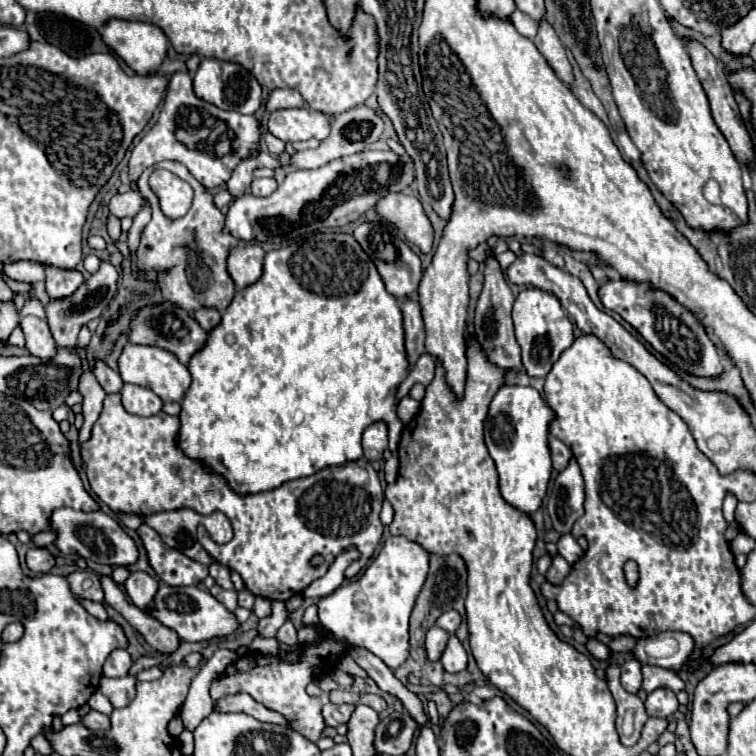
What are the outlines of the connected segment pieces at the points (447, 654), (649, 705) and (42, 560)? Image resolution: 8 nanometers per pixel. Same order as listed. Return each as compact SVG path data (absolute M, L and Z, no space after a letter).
M451 636L449 642L447 642L447 648L441 656L441 664L447 672L455 674L455 672L461 672L467 668L467 652L463 648L463 644L457 640L457 636Z
M657 688L653 690L647 700L645 700L645 710L649 716L655 716L655 718L667 718L671 714L675 714L675 710L679 708L679 702L677 702L677 696L675 692L667 690L667 688Z
M29 548L27 550L27 568L39 574L49 572L55 566L55 558L47 548Z

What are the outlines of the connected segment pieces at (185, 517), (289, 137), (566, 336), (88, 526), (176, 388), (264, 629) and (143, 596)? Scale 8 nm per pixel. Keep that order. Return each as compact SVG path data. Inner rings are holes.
M193 510L159 512L143 516L143 522L153 530L157 530L157 534L169 548L175 548L185 556L189 556L191 560L201 562L205 566L213 564L213 558L201 548L197 540L197 524L201 522L201 516L197 512Z
M287 108L287 110L275 110L269 116L267 128L271 134L285 142L297 142L297 140L325 140L329 136L329 116L323 112L307 110L307 108Z
M527 288L527 290L519 292L519 296L515 298L515 304L513 304L513 324L515 324L517 344L521 346L523 366L529 376L545 378L549 374L553 362L557 362L559 354L565 348L569 348L575 340L573 324L567 318L557 296L551 292L539 290L539 288Z
M59 508L53 512L53 530L57 534L57 542L55 546L63 552L63 554L79 554L85 560L91 560L95 564L101 566L133 566L139 558L139 550L135 540L119 526L117 520L113 520L111 516L107 516L105 512L97 510L97 512L81 512L81 510L73 510L73 508Z
M127 344L121 358L119 358L119 374L123 382L145 386L153 390L163 402L181 402L189 384L191 374L187 366L183 366L173 352L157 348L157 346L143 346L143 344Z
M273 602L273 614L259 620L257 632L263 638L273 638L283 622L285 622L285 604L283 602Z
M131 572L131 576L125 582L125 590L127 590L131 602L137 608L141 608L143 612L151 610L157 588L159 588L159 582L153 576L149 576L147 572Z

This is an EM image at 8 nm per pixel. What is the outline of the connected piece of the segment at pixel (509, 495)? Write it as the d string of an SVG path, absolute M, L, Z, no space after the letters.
M503 386L491 406L485 420L485 444L499 472L501 496L515 508L533 514L547 492L547 484L553 472L549 450L549 424L553 422L553 410L545 404L541 394L531 386Z

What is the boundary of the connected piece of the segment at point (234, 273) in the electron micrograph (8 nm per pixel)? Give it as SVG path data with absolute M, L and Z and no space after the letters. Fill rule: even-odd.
M257 244L237 246L227 258L227 270L237 284L237 290L255 284L263 274L265 250Z

